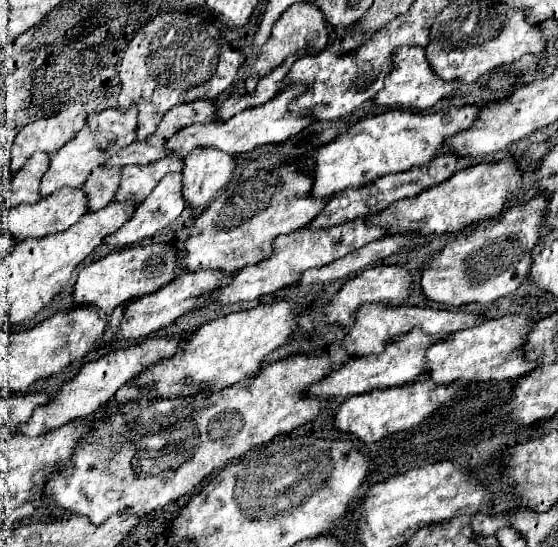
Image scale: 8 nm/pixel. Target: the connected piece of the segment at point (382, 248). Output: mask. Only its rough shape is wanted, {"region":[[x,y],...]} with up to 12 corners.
{"region":[[386,236],[304,272],[298,284],[346,278],[394,254],[412,236]]}

